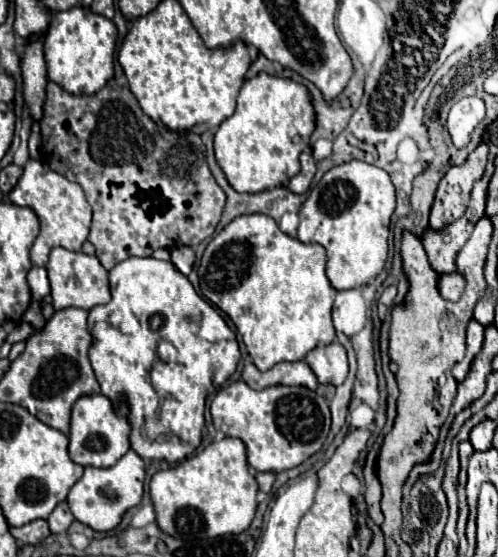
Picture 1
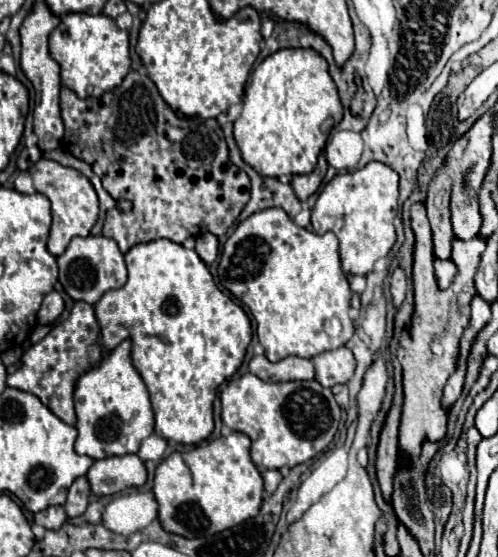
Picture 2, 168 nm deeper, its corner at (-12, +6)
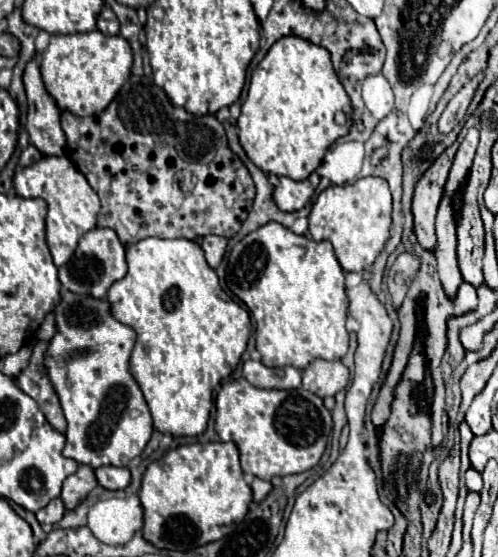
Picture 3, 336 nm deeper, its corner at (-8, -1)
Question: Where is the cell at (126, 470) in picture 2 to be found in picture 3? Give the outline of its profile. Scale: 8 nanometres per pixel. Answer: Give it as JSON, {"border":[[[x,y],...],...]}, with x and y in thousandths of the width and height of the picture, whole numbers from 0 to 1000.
{"border":[[[201,837],[189,844],[193,847],[193,862],[205,876],[213,880],[249,880],[265,855],[257,840],[233,840],[233,837]]]}

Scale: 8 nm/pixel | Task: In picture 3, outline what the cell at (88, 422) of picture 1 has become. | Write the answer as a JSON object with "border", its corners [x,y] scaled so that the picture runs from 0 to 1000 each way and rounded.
{"border":[[[124,524],[124,539],[112,546],[108,557],[112,557],[116,600],[100,610],[100,625],[92,632],[92,661],[108,689],[108,700],[120,715],[129,747],[137,754],[133,801],[124,815],[133,822],[153,826],[157,833],[173,833],[185,840],[257,837],[261,826],[289,808],[289,801],[305,783],[305,747],[297,725],[257,664],[257,646],[269,625],[273,596],[217,564],[213,539]]]}

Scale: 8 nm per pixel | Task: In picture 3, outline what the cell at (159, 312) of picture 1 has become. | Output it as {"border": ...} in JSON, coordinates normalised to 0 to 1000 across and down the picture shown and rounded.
{"border":[[[289,427],[257,442],[253,470],[257,492],[217,521],[213,539],[221,564],[277,600],[273,625],[261,639],[261,668],[297,722],[317,776],[341,783],[398,783],[414,772],[430,697],[470,668],[494,628],[506,596],[502,564],[442,517],[438,496],[414,474],[406,445],[382,431]]]}

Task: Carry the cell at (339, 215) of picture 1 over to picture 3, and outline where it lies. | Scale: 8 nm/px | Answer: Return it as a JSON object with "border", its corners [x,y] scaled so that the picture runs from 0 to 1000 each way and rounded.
{"border":[[[723,320],[711,330],[659,334],[647,341],[618,388],[622,420],[631,431],[663,431],[675,463],[691,488],[731,488],[747,478],[771,434],[779,434],[779,413],[787,402],[787,352],[771,320]]]}

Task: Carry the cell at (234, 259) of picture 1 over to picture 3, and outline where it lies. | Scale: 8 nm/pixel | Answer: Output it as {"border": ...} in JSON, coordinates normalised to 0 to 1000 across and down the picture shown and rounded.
{"border":[[[538,399],[538,406],[522,406],[522,413],[510,413],[490,434],[478,434],[462,449],[454,513],[498,549],[514,575],[514,628],[526,636],[530,657],[594,657],[610,664],[631,643],[683,646],[699,632],[699,592],[691,585],[699,564],[691,485],[683,481],[663,434],[631,434],[590,420],[558,399]]]}

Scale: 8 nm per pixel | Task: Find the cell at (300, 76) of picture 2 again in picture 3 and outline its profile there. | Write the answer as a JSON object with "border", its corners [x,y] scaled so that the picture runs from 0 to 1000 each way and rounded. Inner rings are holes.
{"border":[[[578,65],[558,72],[506,129],[502,162],[486,187],[486,205],[478,212],[478,248],[506,294],[522,302],[530,312],[610,323],[643,298],[659,262],[699,237],[703,230],[699,208],[703,208],[703,176],[671,133],[663,97],[618,72]],[[679,205],[695,208],[691,223],[675,219]]]}

